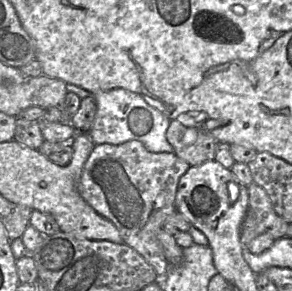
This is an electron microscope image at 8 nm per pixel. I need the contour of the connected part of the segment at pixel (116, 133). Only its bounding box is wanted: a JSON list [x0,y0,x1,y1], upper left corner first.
[66,83,174,153]

